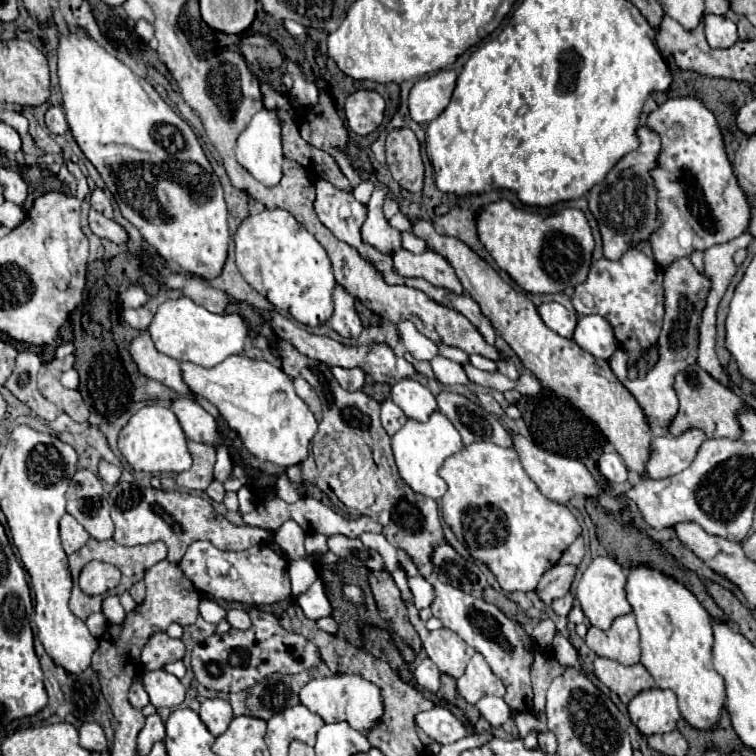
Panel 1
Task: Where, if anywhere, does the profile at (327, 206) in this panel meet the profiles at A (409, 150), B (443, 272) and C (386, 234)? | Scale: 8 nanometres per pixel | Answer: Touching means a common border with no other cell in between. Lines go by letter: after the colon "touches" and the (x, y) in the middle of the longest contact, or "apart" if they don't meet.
A: apart
B: touches (393, 265)
C: touches (368, 242)

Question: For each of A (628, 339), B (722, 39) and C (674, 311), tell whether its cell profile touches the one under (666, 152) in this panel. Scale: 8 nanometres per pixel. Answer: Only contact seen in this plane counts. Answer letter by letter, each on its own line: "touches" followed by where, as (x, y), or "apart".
A: touches (658, 264)
B: apart
C: touches (676, 259)

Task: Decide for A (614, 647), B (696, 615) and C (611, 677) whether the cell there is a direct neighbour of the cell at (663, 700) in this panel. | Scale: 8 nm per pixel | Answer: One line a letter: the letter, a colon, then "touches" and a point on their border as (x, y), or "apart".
A: apart
B: touches (674, 695)
C: touches (640, 691)

